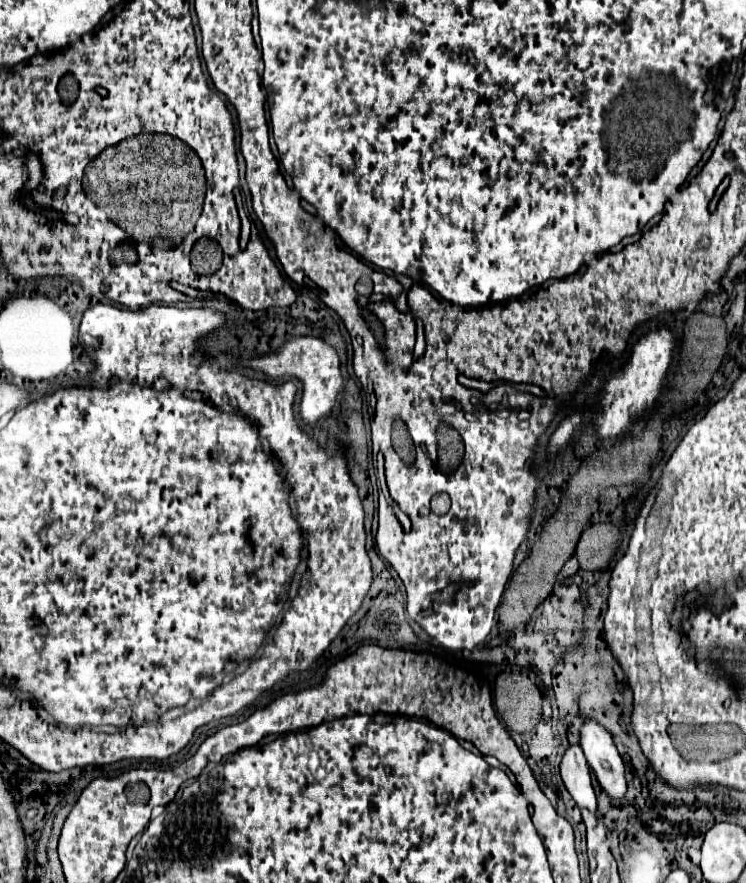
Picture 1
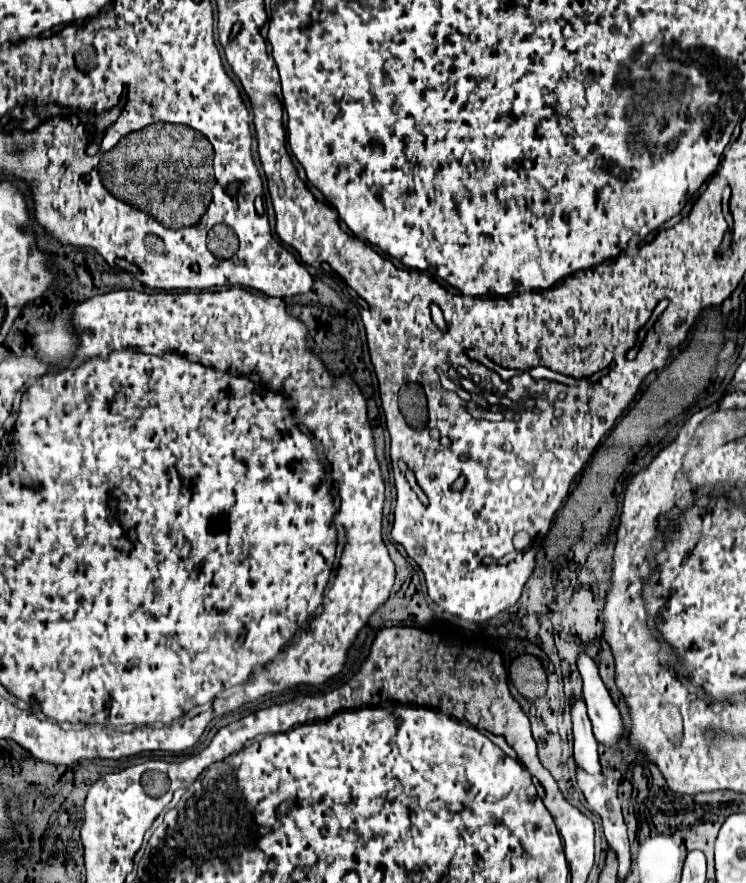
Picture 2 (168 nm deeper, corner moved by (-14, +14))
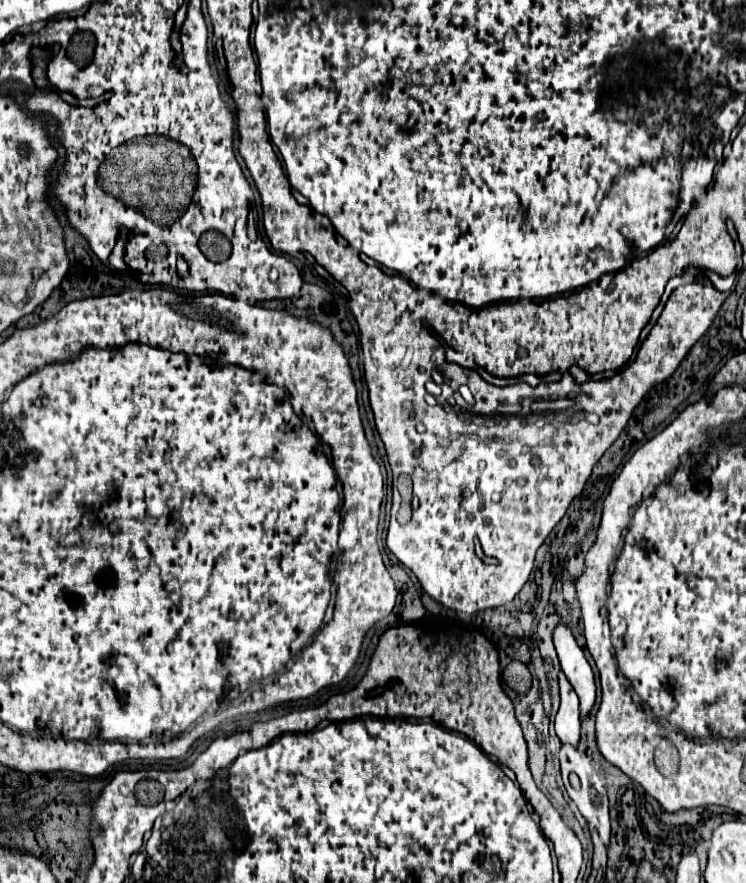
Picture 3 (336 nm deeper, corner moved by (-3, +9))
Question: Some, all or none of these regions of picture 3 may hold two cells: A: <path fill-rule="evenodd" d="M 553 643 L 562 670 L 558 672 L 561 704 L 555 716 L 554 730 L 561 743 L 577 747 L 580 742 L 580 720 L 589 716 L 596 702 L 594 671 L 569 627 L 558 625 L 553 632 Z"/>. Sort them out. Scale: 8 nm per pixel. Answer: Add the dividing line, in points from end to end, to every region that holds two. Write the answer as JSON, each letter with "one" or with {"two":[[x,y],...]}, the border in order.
{"A":{"two":[[561,671],[579,701],[580,719]]}}

